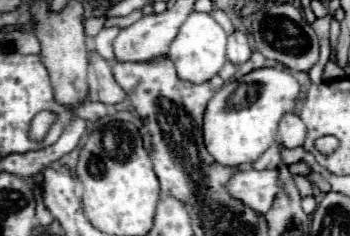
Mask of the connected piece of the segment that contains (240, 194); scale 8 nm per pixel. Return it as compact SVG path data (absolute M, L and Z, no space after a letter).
M238 170L230 176L230 180L224 184L224 188L230 192L232 198L244 202L254 212L266 214L274 196L278 194L276 186L278 170Z

